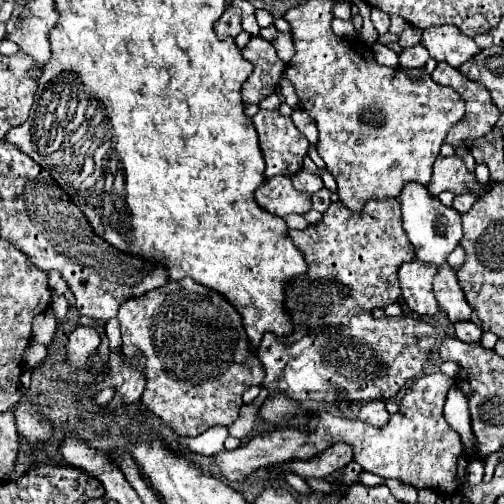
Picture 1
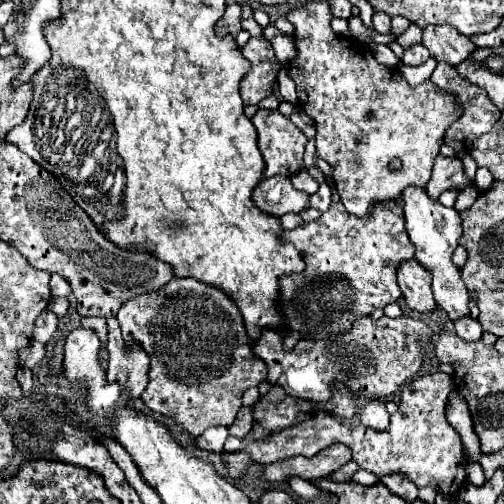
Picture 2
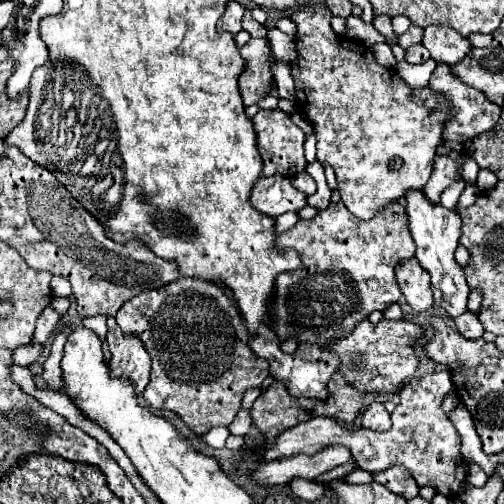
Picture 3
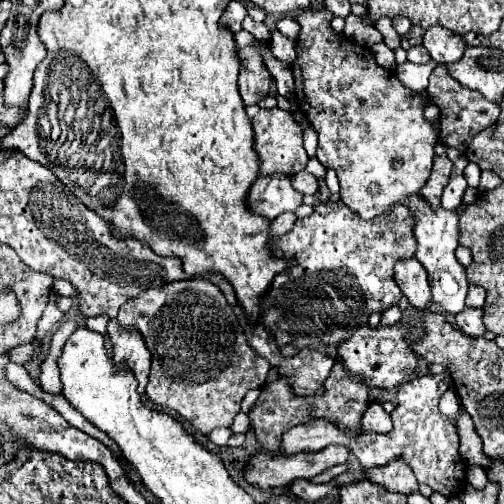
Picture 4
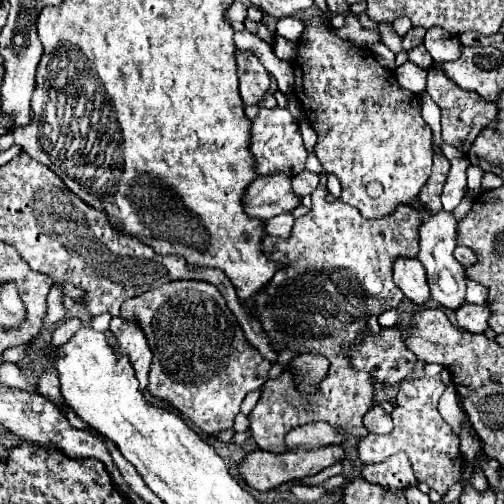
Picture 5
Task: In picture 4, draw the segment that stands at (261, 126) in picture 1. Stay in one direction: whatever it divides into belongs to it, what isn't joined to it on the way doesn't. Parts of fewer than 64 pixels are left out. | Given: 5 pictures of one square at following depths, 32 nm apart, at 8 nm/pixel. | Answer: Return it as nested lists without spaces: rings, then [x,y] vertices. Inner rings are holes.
[[[260,108],[260,112],[252,118],[252,128],[254,128],[254,150],[260,160],[260,174],[270,176],[280,172],[286,176],[294,176],[296,172],[304,170],[308,154],[302,146],[302,128],[294,122],[288,110]]]

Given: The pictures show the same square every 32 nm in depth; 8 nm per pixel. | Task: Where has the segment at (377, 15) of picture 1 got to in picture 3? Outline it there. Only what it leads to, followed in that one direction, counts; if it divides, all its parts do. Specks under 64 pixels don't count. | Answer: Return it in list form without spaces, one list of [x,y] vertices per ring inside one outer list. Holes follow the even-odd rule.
[[[380,15],[373,19],[372,24],[382,35],[387,37],[387,44],[393,45],[397,43],[398,36],[395,34],[392,28],[391,18],[386,15]]]

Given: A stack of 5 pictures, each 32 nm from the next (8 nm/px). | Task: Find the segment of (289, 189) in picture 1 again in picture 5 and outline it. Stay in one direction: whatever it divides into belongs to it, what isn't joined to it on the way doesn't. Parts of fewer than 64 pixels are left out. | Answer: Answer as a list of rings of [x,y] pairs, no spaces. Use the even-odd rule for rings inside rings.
[[[284,174],[256,176],[242,198],[244,212],[252,218],[270,220],[278,214],[292,212],[300,206],[300,198],[290,188],[290,178]]]

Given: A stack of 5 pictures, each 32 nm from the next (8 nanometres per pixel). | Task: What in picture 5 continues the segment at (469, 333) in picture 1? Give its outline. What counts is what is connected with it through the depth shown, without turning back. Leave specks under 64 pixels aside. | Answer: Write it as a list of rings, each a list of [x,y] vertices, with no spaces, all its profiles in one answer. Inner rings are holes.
[[[464,302],[456,310],[456,320],[468,332],[484,332],[488,328],[488,308]]]

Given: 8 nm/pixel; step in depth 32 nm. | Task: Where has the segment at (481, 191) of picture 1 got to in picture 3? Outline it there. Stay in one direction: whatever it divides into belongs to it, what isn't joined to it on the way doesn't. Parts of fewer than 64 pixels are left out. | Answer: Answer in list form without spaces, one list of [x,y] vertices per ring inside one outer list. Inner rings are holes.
[[[436,156],[432,176],[430,176],[428,184],[422,188],[422,192],[432,204],[436,204],[436,202],[440,202],[440,194],[444,192],[444,188],[450,186],[456,178],[458,178],[456,162],[450,160],[448,156]]]

